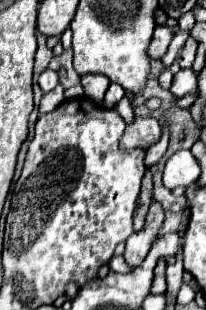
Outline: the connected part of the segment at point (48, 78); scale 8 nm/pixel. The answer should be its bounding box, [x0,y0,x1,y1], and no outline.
[39,69,59,93]

